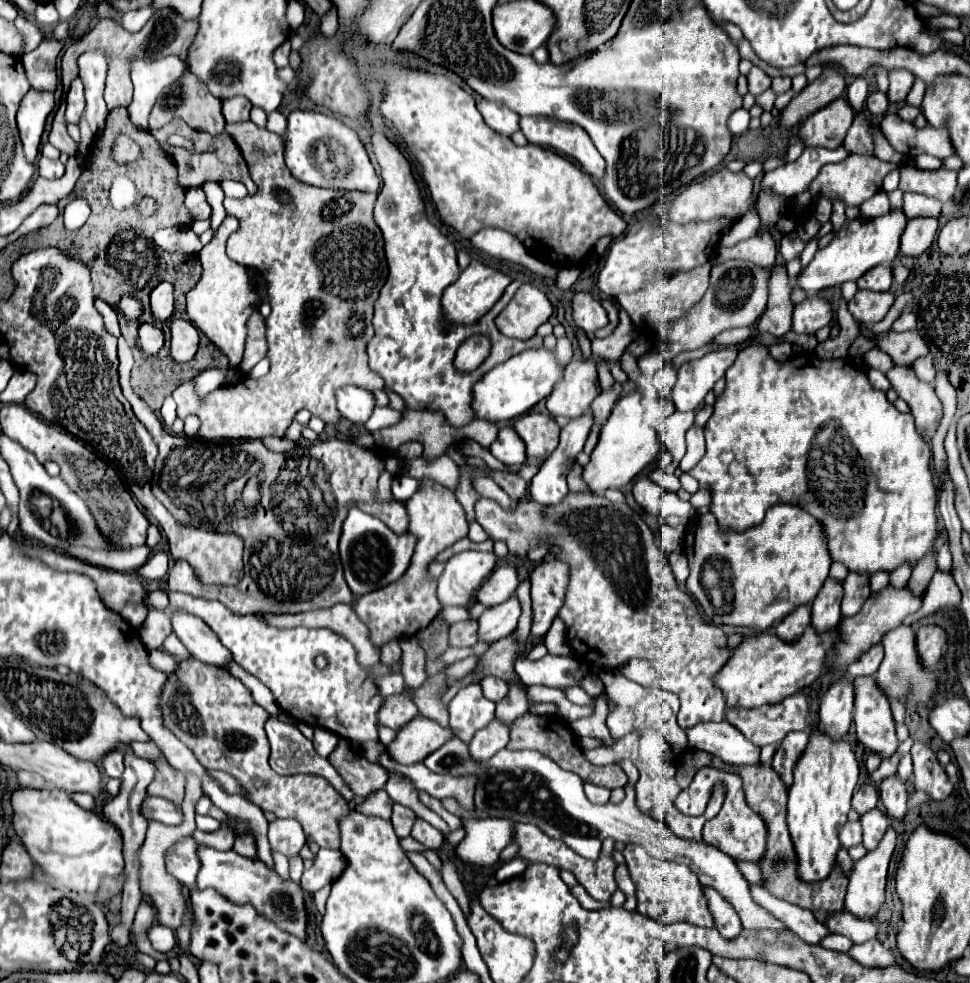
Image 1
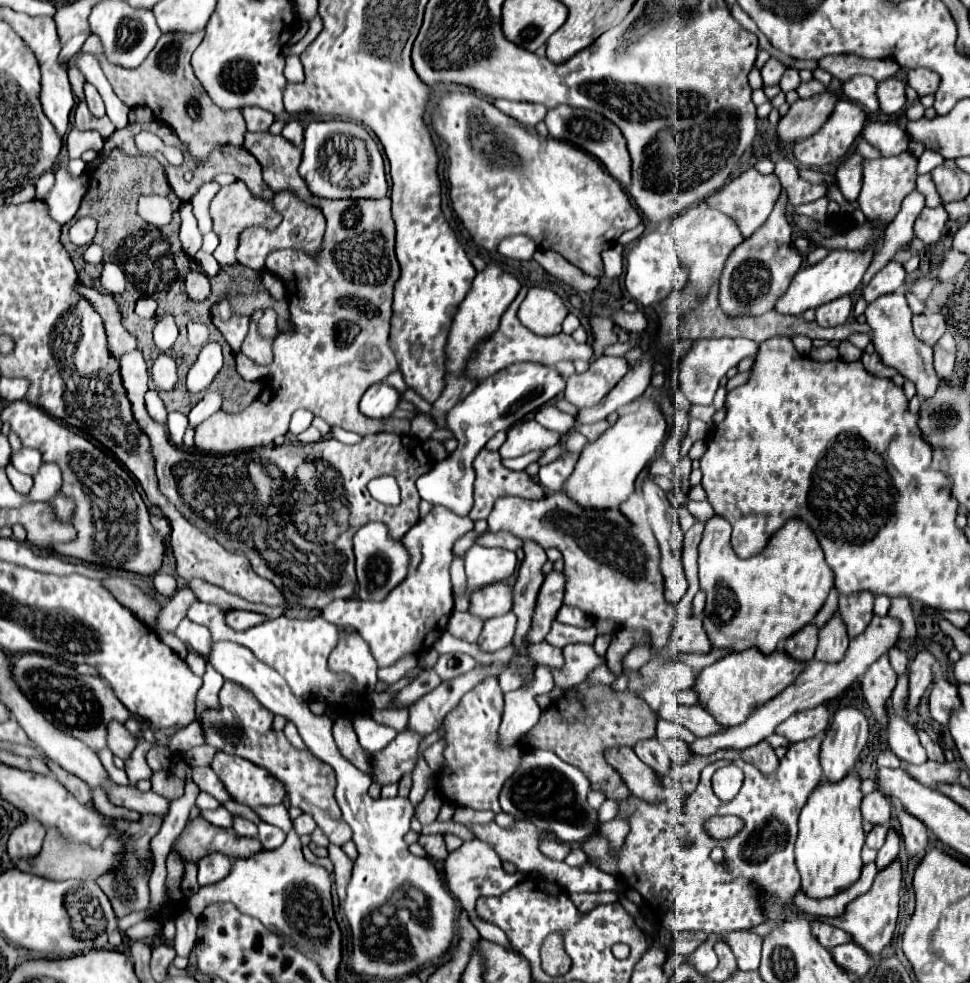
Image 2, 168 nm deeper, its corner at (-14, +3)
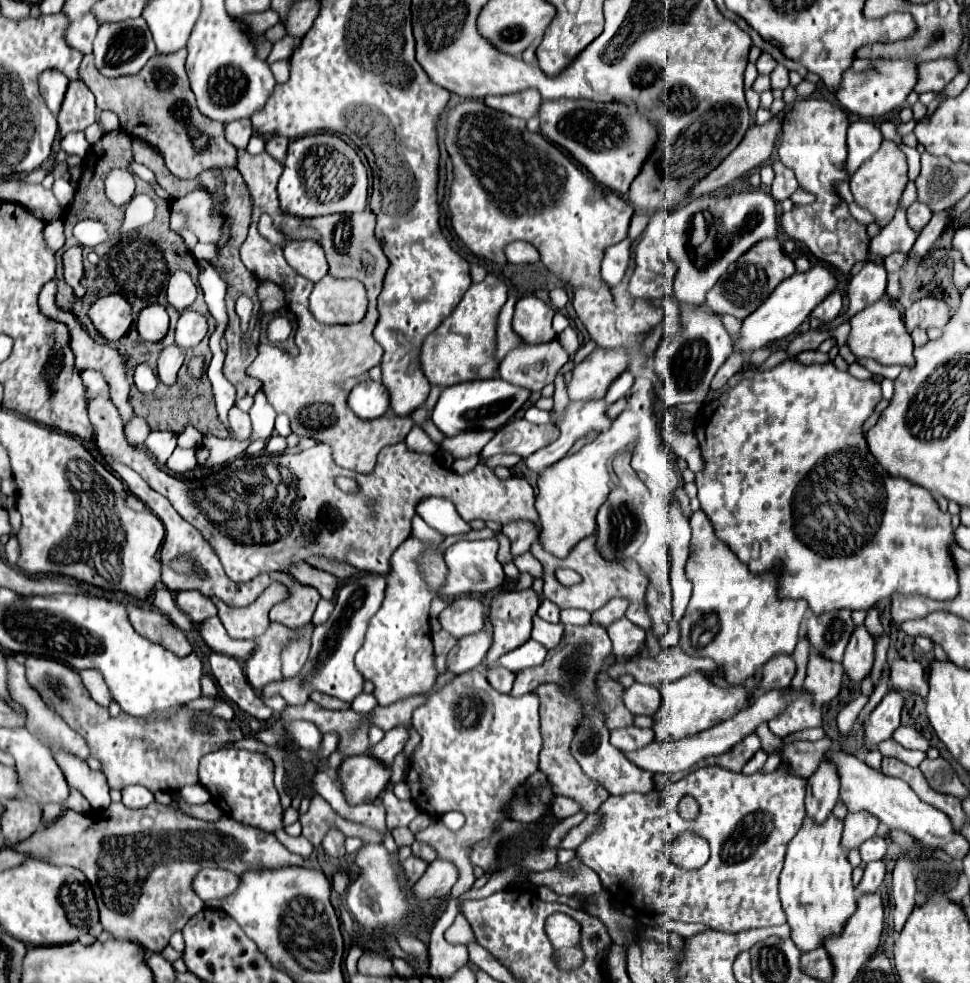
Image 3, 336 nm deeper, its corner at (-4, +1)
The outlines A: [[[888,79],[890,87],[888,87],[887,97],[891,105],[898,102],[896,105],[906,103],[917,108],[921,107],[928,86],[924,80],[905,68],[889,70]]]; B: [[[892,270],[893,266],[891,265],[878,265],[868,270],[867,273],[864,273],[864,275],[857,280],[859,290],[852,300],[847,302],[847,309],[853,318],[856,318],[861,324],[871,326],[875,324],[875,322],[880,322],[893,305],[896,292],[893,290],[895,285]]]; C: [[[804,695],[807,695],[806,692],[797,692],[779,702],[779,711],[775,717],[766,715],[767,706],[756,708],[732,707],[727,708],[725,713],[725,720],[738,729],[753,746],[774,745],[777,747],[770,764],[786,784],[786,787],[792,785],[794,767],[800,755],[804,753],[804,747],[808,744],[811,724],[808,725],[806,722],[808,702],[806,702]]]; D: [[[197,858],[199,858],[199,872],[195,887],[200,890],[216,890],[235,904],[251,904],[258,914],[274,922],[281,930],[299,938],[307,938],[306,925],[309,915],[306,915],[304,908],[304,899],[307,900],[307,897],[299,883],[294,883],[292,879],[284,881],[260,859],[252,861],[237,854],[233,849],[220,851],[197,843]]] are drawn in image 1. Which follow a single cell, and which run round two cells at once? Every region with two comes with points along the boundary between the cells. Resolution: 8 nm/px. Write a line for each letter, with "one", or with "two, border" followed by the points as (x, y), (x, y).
A: two, border (915, 76), (910, 89), (904, 102)
B: two, border (859, 289), (876, 291), (892, 290)
C: two, border (808, 731), (790, 731), (777, 747)
D: one

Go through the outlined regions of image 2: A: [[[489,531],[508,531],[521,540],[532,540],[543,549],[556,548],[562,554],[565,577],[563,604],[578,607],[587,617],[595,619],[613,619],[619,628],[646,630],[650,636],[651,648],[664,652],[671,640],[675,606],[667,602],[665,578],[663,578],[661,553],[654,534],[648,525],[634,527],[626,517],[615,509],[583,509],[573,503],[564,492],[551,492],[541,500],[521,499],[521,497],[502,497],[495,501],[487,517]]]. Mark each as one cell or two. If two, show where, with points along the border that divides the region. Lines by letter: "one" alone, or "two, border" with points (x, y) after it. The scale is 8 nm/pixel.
A: one

